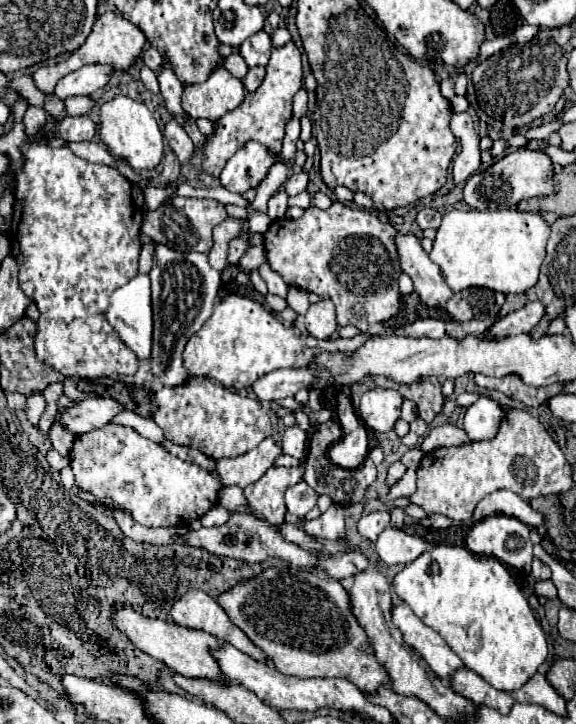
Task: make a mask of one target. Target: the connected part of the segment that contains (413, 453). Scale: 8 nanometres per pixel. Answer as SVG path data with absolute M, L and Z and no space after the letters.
M411 448L409 452L405 452L405 456L401 458L401 462L407 466L407 468L417 468L419 466L419 462L421 462L421 458L423 458L423 452L419 450L419 448Z

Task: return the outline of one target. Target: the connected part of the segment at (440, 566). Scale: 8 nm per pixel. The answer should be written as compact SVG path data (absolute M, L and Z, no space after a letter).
M437 544L395 574L393 590L427 626L441 634L469 670L485 678L497 690L519 690L547 658L547 640L541 624L535 620L527 598L509 570L493 556L479 556L463 546Z

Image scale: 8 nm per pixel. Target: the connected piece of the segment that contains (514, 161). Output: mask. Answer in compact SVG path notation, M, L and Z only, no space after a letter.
M547 138L543 140L529 140L527 146L507 154L505 158L497 160L491 168L475 172L467 178L465 184L465 202L475 210L499 210L499 208L513 208L521 200L533 196L547 196L553 192L553 162L545 152L549 144Z

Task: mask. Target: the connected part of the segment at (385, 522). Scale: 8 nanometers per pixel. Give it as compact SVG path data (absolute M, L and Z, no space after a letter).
M385 510L385 512L369 512L365 516L361 516L357 528L359 528L359 534L369 538L369 540L375 540L387 526L389 526L389 514L391 510Z

